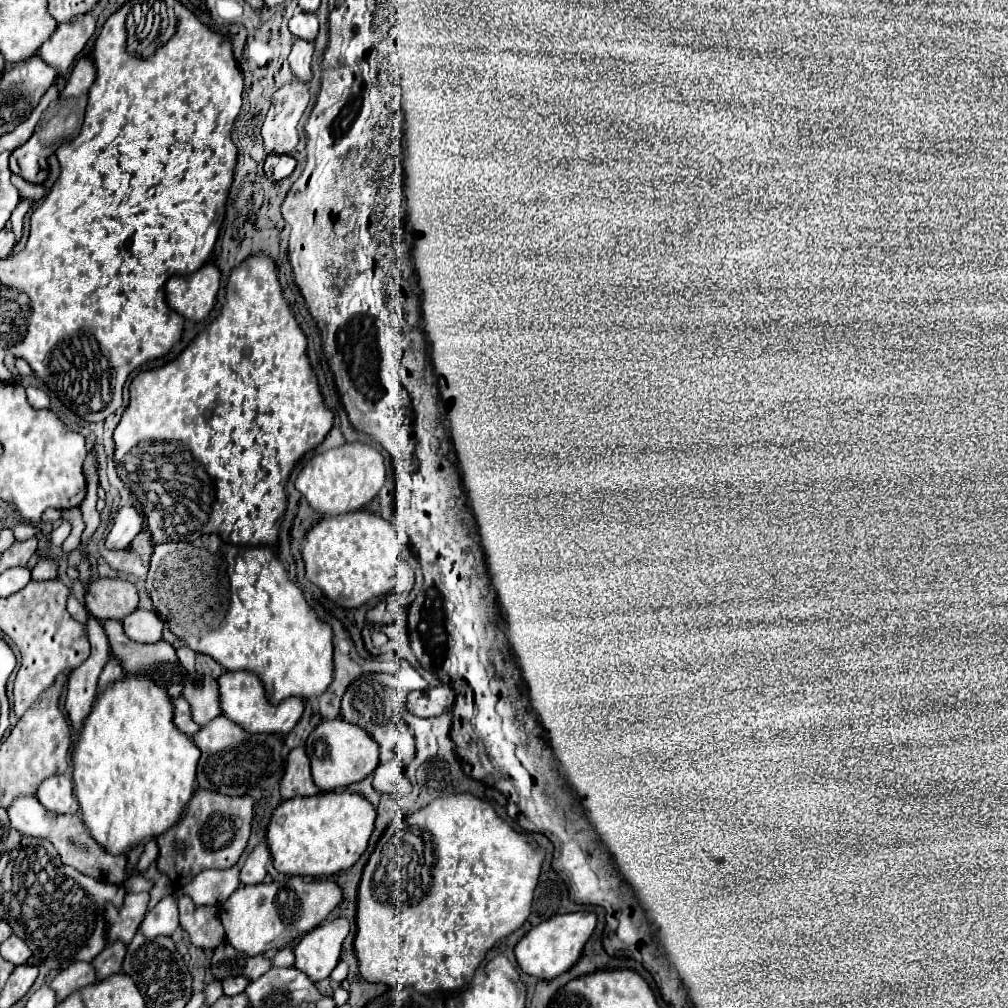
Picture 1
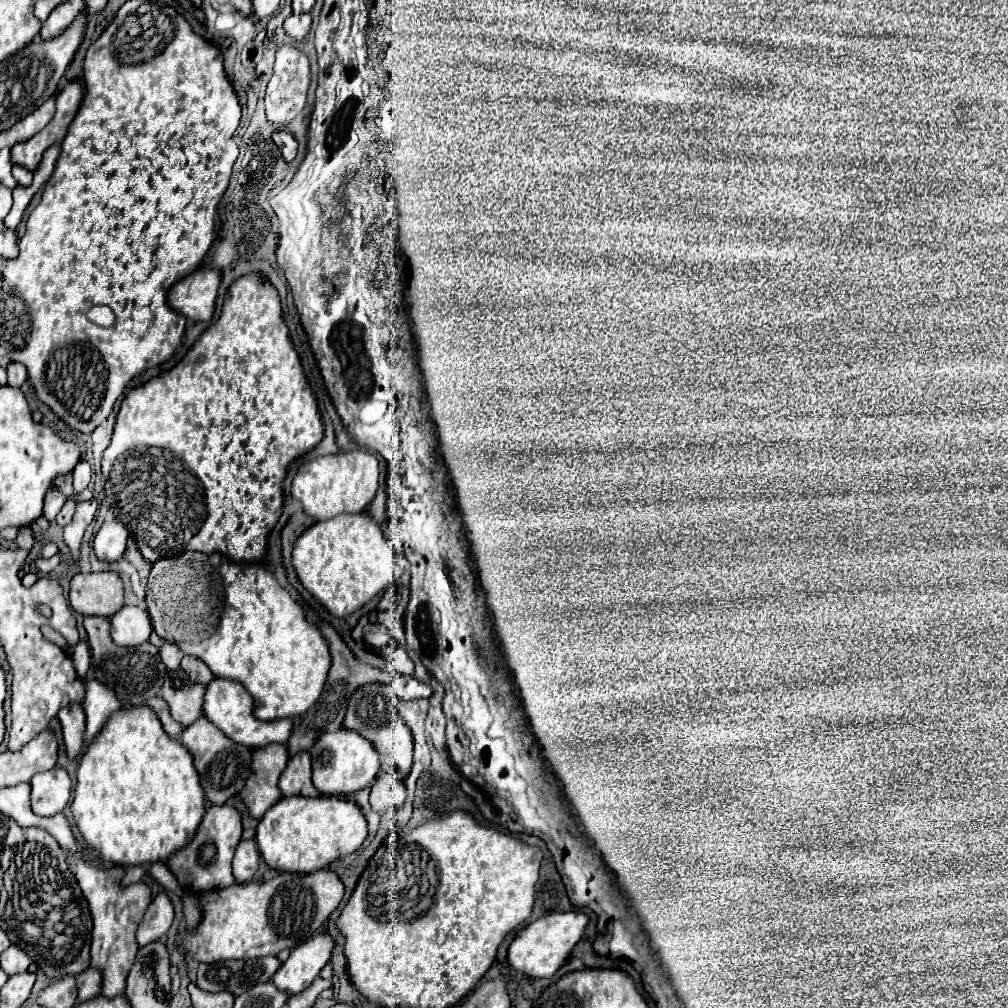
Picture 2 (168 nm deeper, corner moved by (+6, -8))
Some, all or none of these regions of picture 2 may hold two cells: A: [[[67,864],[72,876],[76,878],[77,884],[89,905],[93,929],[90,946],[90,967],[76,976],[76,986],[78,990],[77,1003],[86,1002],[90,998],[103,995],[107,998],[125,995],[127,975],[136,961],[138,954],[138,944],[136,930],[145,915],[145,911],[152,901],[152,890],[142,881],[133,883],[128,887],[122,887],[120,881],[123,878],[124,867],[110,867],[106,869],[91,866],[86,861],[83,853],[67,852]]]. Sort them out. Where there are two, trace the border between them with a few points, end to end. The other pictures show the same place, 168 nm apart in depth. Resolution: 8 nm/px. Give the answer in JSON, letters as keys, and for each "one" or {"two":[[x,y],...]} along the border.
{"A":{"two":[[89,967],[96,969],[101,974],[101,994]]}}

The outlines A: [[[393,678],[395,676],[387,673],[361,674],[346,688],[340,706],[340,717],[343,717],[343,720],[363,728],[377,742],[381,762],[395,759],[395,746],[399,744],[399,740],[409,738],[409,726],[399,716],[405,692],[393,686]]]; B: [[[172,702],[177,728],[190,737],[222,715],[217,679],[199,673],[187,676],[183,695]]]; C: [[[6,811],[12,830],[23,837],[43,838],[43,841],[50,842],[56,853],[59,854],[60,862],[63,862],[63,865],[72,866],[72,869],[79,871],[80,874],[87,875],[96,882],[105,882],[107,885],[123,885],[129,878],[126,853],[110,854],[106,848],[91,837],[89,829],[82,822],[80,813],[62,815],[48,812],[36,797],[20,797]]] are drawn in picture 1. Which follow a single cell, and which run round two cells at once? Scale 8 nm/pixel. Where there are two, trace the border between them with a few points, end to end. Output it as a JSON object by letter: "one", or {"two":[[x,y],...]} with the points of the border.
{"A":"one","B":{"two":[[183,695],[189,704],[191,717],[201,727]]},"C":"one"}

